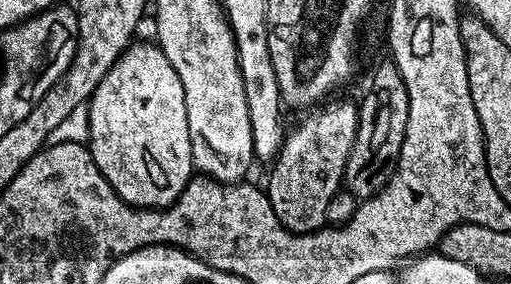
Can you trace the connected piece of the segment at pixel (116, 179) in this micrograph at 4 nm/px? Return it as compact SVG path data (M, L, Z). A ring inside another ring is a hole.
M159 44L129 45L106 71L87 106L90 135L86 144L116 194L138 209L165 209L176 202L194 176L190 123L186 123L182 79Z

